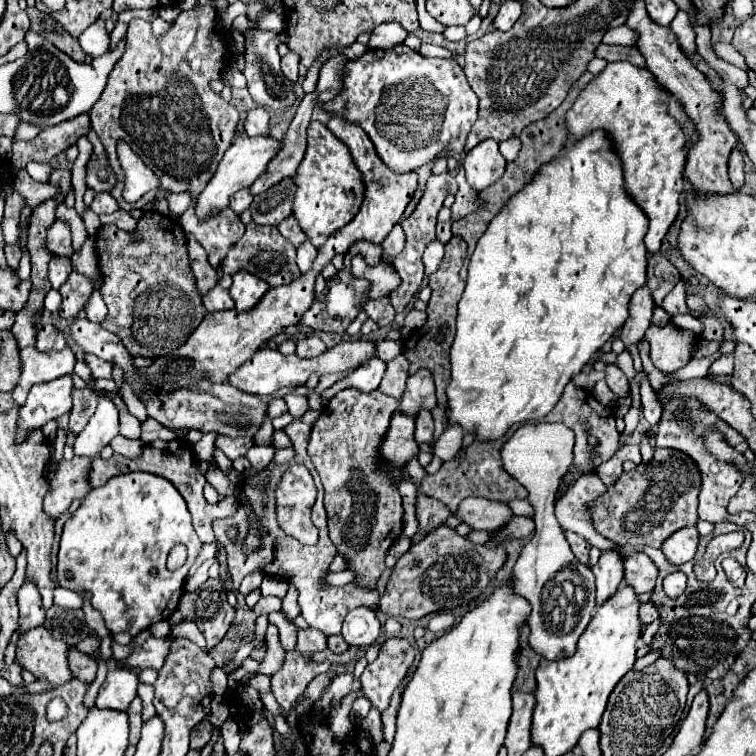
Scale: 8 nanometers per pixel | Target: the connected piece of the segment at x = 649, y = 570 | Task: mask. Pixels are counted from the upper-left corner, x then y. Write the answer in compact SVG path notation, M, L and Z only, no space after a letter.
M636 552L624 560L624 582L632 586L636 594L652 592L656 574L656 566L644 552Z

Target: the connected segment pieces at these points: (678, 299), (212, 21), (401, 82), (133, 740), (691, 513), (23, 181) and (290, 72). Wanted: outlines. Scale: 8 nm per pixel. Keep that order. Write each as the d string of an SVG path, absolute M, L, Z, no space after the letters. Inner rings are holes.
M678 282L674 286L674 290L662 300L660 308L664 308L670 316L676 316L677 314L691 314L693 317L698 318L703 313L699 311L691 311L686 302L684 302L684 296L686 296L686 290L684 290L684 282Z
M212 4L180 12L172 28L162 36L152 34L150 22L136 18L128 28L124 58L116 62L100 100L88 112L92 128L112 162L112 170L116 170L118 184L116 190L112 190L112 196L118 200L120 208L128 212L144 208L164 190L190 192L192 206L180 216L180 224L184 232L192 234L208 252L208 260L214 268L220 266L230 246L244 234L244 224L232 210L222 210L202 220L196 216L196 198L214 176L220 158L234 140L236 124L240 120L234 104L224 102L224 98L214 94L208 86L212 78L220 78L228 56L224 34L216 32L216 10ZM118 140L124 140L160 178L160 186L134 204L128 204L122 198L124 174L116 156Z
M396 44L386 50L372 50L368 48L356 60L348 60L342 68L342 90L332 100L322 104L322 110L330 116L342 116L352 124L360 124L360 128L372 140L376 154L392 172L412 172L418 166L432 162L436 156L446 154L450 142L460 136L464 130L464 140L476 122L478 112L478 96L468 86L462 66L448 58L424 58L418 52L410 50L406 44Z
M140 698L132 700L132 704L126 710L126 714L128 714L128 724L130 724L130 738L128 738L128 742L130 744L138 744L138 740L140 740L140 724L142 724L142 718L140 718L142 702L140 702Z
M656 448L652 462L638 464L636 470L624 472L612 486L608 486L606 494L594 502L594 528L598 534L616 542L618 546L660 548L662 542L676 530L696 526L698 490L700 474L696 466L692 466L692 460L676 450Z
M22 170L14 178L14 188L26 198L28 206L36 206L40 200L53 198L58 193L58 189L52 184L36 182Z
M288 52L288 56L282 58L282 74L290 82L298 82L298 58L296 58L296 54Z

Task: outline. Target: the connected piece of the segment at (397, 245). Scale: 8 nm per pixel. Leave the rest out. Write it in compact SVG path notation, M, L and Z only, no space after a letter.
M396 224L382 243L382 260L391 262L404 248L405 234L400 224Z

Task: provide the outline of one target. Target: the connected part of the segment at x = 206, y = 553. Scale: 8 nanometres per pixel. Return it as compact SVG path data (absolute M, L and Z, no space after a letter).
M208 542L208 544L202 544L202 550L198 552L198 558L196 558L196 562L194 562L194 566L190 568L190 576L198 570L198 566L204 562L204 560L208 560L208 558L214 558L216 556L216 544L214 542Z

